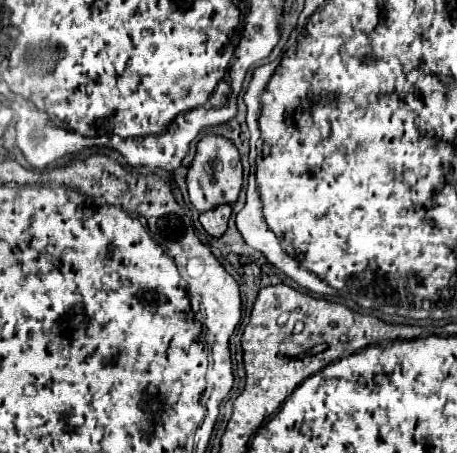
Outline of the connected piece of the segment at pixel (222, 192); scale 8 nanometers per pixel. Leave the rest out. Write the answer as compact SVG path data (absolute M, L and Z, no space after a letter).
M206 135L202 141L198 141L196 155L186 175L186 185L188 185L190 203L198 211L206 211L222 203L234 203L242 187L242 163L236 145L220 135Z

